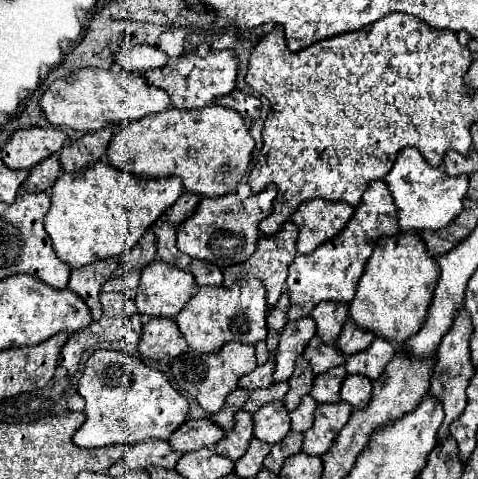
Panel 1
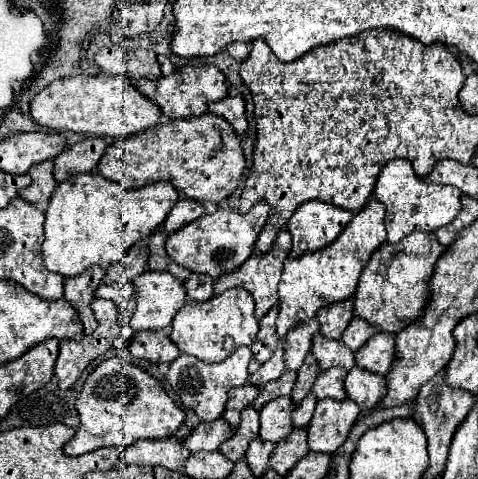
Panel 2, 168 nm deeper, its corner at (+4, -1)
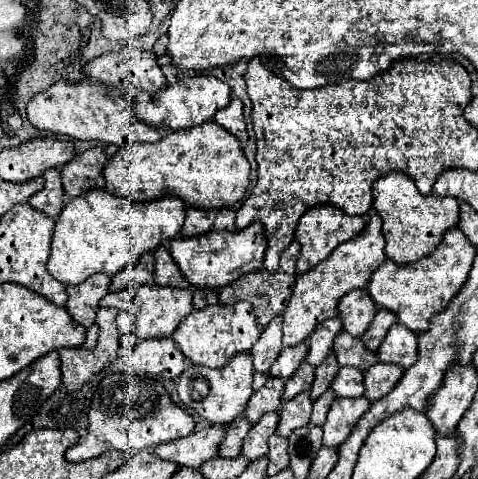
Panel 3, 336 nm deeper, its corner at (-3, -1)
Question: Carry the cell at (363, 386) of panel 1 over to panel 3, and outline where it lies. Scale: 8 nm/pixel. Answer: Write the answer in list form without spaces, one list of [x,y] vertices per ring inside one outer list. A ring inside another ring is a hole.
[[[375,363],[371,369],[367,369],[363,379],[365,385],[365,397],[373,403],[381,397],[385,397],[403,377],[403,369],[399,365],[389,365],[389,363]]]

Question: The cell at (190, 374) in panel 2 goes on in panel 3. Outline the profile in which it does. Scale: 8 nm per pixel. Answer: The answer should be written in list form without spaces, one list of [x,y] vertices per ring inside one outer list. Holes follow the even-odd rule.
[[[243,353],[239,357],[233,357],[233,361],[227,363],[223,369],[203,369],[201,365],[191,365],[189,369],[183,371],[183,375],[179,375],[177,393],[179,393],[181,403],[189,411],[201,415],[209,423],[225,425],[225,423],[231,423],[233,419],[237,419],[239,415],[243,415],[247,399],[253,393],[251,383],[253,383],[251,355]]]

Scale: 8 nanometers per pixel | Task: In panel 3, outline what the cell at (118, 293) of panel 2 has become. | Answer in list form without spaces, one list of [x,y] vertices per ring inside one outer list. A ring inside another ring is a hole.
[[[121,289],[117,293],[107,293],[101,301],[99,301],[99,307],[117,307],[119,311],[127,309],[129,301],[135,297],[135,289]]]

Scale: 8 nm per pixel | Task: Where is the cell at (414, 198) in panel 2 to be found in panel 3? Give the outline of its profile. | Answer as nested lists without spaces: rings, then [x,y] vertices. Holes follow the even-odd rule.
[[[387,173],[375,181],[373,197],[373,209],[383,219],[383,237],[387,241],[385,253],[399,265],[413,263],[431,253],[441,241],[443,233],[455,227],[459,221],[459,201],[455,201],[455,197],[435,197],[433,193],[421,195],[411,177],[405,173]]]

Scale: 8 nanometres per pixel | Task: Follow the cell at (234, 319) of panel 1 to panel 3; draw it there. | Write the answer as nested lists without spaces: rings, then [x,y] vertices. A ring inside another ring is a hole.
[[[237,301],[233,305],[207,305],[203,309],[193,309],[185,319],[179,329],[173,333],[173,341],[179,345],[183,355],[193,363],[193,365],[205,365],[205,367],[225,367],[231,357],[237,353],[251,351],[255,341],[259,339],[261,329],[259,323],[255,321],[255,313],[251,309],[249,301]]]

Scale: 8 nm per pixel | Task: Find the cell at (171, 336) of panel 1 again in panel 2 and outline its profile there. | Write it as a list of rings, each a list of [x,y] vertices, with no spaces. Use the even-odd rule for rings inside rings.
[[[164,331],[160,333],[134,333],[128,345],[130,353],[136,359],[144,359],[148,363],[172,363],[180,351],[172,341],[168,341],[168,335]]]

